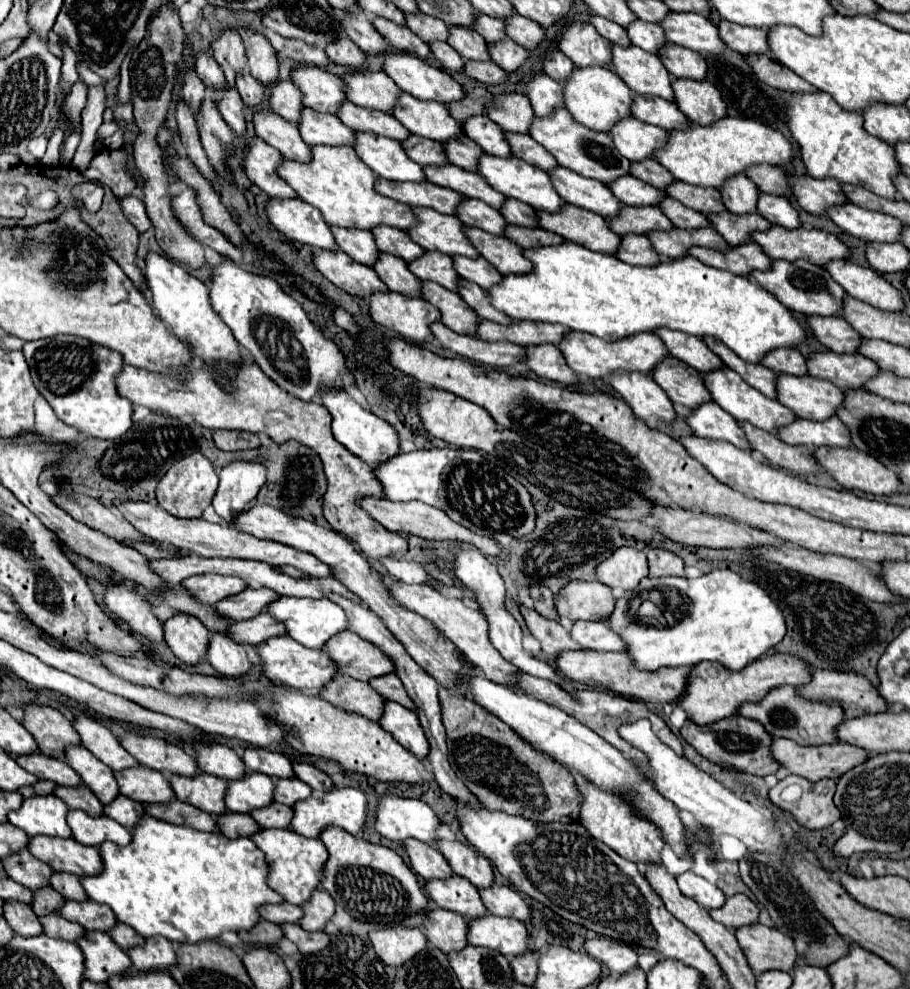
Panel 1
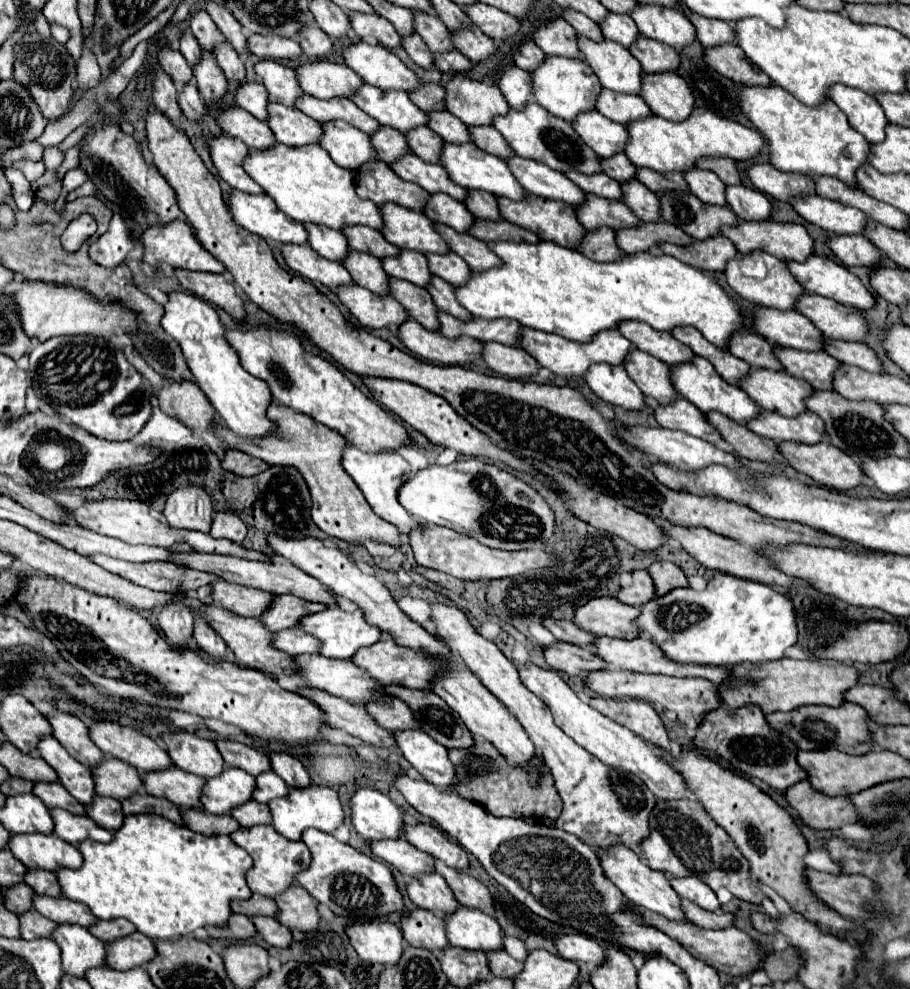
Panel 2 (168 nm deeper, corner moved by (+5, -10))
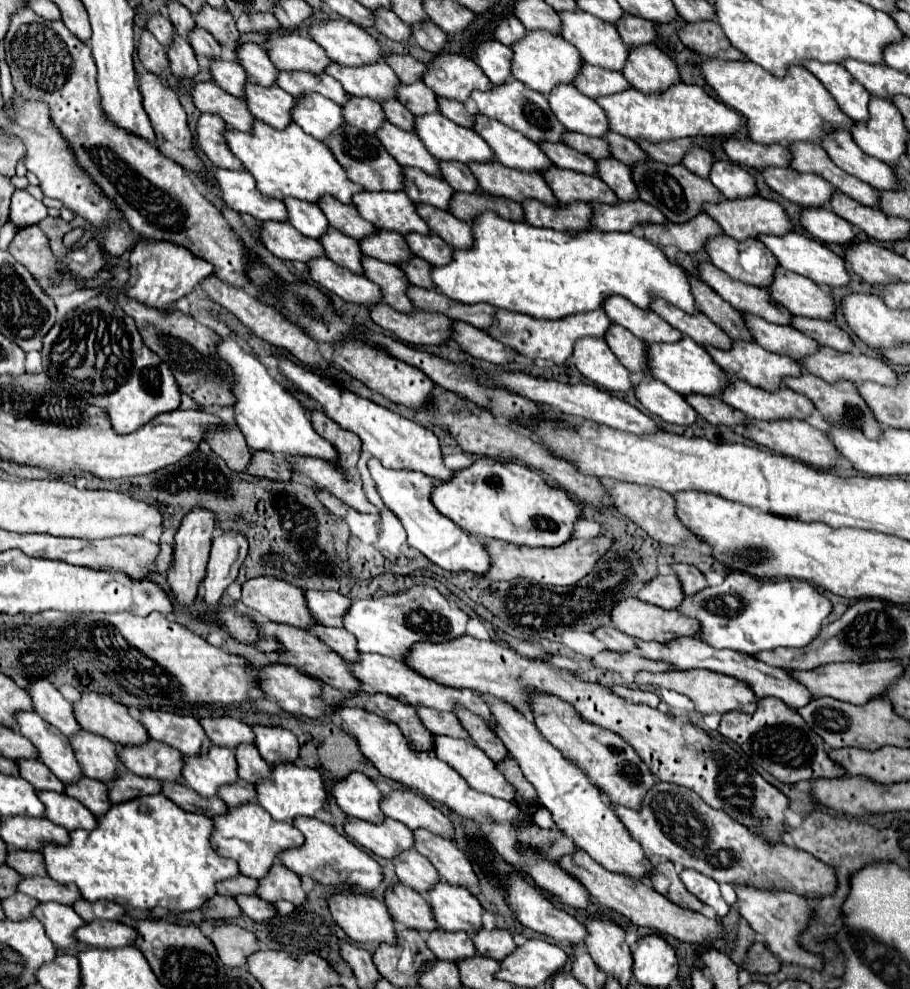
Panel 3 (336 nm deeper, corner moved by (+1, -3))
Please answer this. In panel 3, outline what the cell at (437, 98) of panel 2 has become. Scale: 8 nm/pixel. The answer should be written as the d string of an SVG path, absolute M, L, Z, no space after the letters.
M384 53L384 61L394 69L394 73L400 77L402 83L420 81L422 73L426 69L424 63L416 61L410 55L400 55L400 53Z

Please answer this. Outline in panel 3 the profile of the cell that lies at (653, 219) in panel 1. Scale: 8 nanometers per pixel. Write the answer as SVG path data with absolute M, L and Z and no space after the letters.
M560 167L552 169L552 173L544 173L544 179L548 185L552 185L552 193L560 203L572 203L572 201L602 201L602 203L616 203L618 197L614 195L608 185L600 177L588 177L586 173L572 173L564 171Z

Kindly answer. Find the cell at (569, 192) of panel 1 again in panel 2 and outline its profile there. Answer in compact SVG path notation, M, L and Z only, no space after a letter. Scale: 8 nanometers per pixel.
M512 156L512 160L508 160L508 166L524 190L532 192L534 196L560 200L572 208L580 208L580 204L586 200L586 192L580 186L572 184L572 180L568 180L562 172L556 172L544 164Z

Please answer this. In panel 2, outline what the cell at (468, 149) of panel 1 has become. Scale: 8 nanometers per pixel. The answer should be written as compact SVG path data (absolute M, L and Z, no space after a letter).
M416 128L406 134L408 144L416 156L420 156L426 162L440 164L440 150L444 148L444 140L436 136L430 128Z

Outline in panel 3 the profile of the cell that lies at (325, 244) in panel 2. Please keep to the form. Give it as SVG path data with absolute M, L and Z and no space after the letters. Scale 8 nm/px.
M292 197L284 205L288 209L288 223L302 235L318 239L328 229L328 221L318 205L308 205L308 201L296 201Z

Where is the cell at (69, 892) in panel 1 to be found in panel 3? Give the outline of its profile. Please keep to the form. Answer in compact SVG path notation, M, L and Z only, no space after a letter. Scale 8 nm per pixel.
M10 849L6 855L6 865L16 869L22 877L34 877L46 875L44 869L44 857L40 851L22 851L22 849Z

